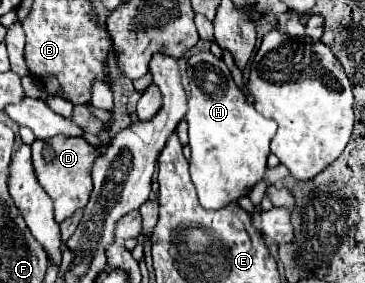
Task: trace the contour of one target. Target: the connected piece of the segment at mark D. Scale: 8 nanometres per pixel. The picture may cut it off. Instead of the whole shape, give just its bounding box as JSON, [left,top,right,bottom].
[32,136,100,222]

